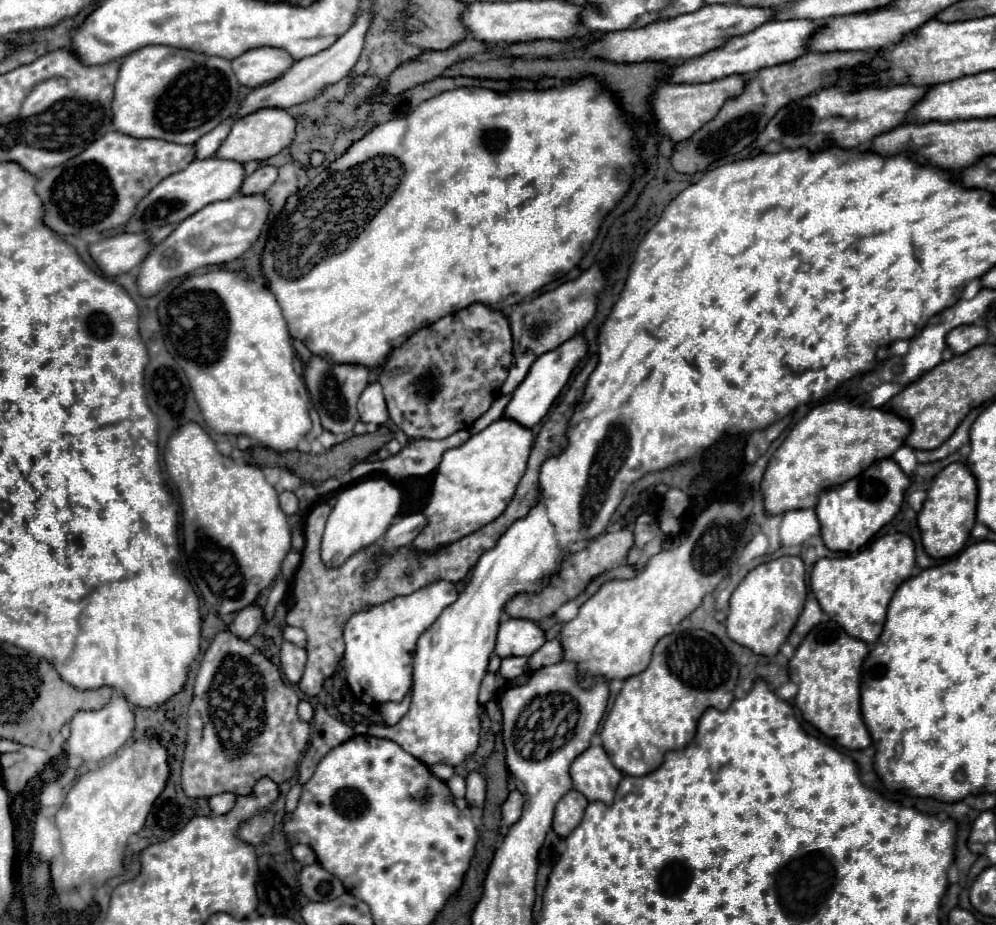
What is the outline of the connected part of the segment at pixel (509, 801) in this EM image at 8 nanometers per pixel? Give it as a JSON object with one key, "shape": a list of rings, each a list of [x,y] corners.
{"shape":[[[518,790],[510,792],[508,798],[506,798],[506,802],[502,804],[502,820],[504,820],[508,826],[512,826],[512,824],[520,818],[520,814],[522,814],[522,806],[524,806],[524,798],[522,798],[522,794],[520,794]]]}

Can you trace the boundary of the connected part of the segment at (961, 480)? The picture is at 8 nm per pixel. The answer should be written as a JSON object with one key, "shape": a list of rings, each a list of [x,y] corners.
{"shape":[[[954,462],[946,466],[934,480],[932,488],[928,490],[928,498],[918,514],[918,526],[922,530],[922,544],[928,556],[932,558],[948,558],[958,554],[968,536],[972,526],[976,524],[976,478],[968,470],[966,464]]]}

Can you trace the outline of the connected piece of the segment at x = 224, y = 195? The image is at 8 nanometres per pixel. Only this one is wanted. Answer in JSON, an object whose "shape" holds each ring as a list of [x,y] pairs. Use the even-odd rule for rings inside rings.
{"shape":[[[206,158],[206,160],[194,160],[186,166],[186,170],[180,170],[168,178],[164,178],[158,186],[154,186],[138,204],[136,210],[132,214],[132,218],[116,228],[116,230],[104,230],[102,236],[110,236],[110,234],[118,234],[118,232],[130,232],[130,234],[138,234],[138,232],[152,232],[156,228],[160,228],[160,224],[178,224],[182,220],[186,220],[188,216],[192,216],[194,212],[198,212],[200,208],[204,208],[206,204],[218,202],[218,200],[228,200],[234,194],[240,192],[240,186],[244,182],[244,168],[240,162],[232,162],[232,160],[222,160],[222,158]]]}

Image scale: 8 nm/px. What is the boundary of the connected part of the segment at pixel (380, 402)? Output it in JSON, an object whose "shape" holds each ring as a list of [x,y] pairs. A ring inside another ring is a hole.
{"shape":[[[378,382],[368,384],[368,388],[362,392],[360,402],[358,402],[358,414],[364,424],[382,426],[388,420],[388,410],[386,410],[382,386]]]}

